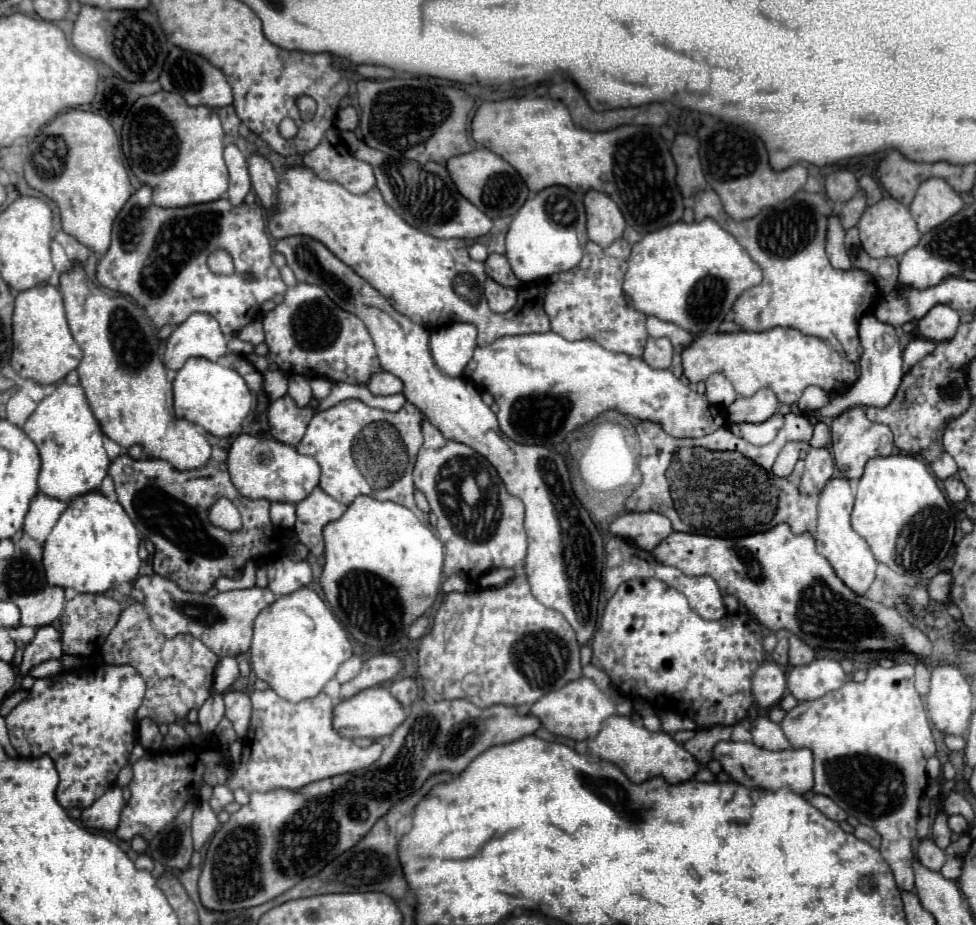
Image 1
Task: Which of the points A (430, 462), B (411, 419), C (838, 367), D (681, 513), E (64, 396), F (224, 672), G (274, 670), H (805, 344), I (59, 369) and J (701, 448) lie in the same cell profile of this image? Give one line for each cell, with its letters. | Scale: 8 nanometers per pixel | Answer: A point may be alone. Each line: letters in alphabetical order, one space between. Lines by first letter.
A
B
C H
D J
E
F
G
I

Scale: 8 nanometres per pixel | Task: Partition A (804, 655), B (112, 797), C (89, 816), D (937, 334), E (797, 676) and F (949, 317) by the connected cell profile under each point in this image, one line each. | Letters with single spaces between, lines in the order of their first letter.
A
B C
D F
E

